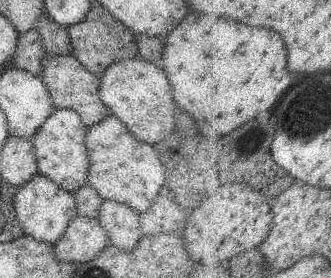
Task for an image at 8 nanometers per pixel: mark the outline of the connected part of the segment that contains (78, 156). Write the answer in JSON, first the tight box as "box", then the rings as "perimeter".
{"box":[31,109,90,193],"perimeter":[[[73,109],[55,110],[31,137],[36,154],[37,173],[49,177],[68,193],[76,193],[87,182],[90,167],[85,138],[88,128]]]}

